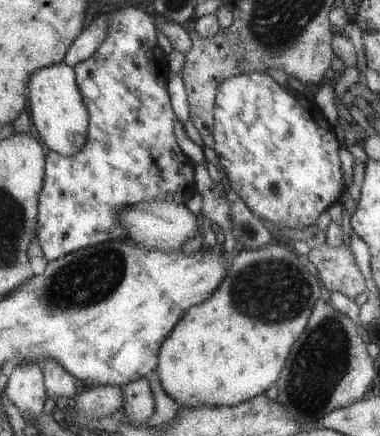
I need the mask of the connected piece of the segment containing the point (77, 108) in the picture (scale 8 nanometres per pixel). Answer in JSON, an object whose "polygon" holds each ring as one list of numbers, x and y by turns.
{"polygon":[[62,62,32,74,28,84,28,112,34,120,34,126,38,128,44,144,52,152,60,152,64,156,76,156,88,144,90,108,78,82,76,68]]}

